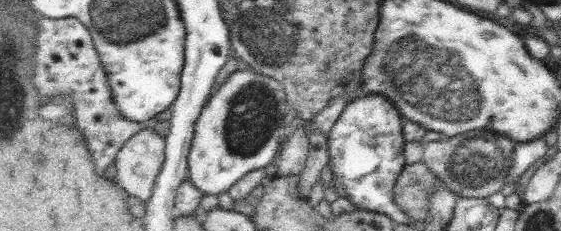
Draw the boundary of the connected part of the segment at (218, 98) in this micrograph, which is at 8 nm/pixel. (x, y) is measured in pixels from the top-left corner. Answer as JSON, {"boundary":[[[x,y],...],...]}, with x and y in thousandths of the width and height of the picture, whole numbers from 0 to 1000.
{"boundary":[[[431,281],[390,372],[387,398],[378,398],[348,532],[342,641],[335,662],[335,766],[344,801],[360,840],[390,844],[412,818],[446,740],[472,727],[483,697],[494,693],[506,593],[504,506],[517,476],[508,390],[494,346]]]}

